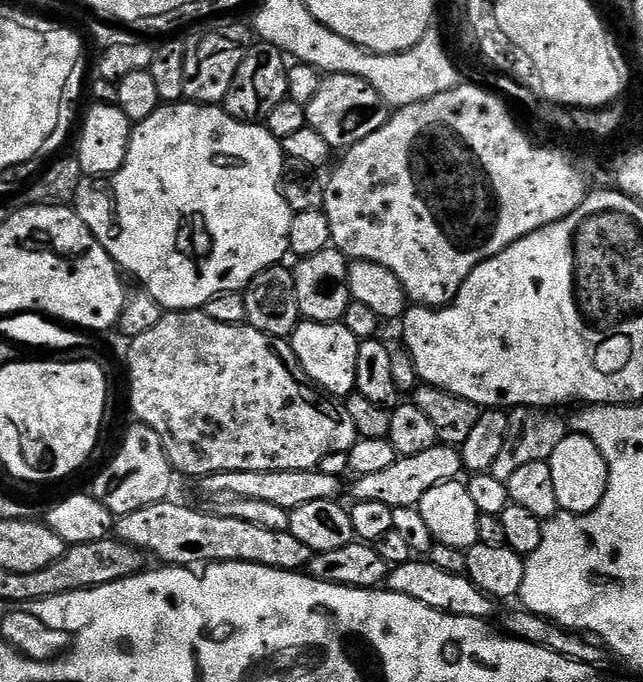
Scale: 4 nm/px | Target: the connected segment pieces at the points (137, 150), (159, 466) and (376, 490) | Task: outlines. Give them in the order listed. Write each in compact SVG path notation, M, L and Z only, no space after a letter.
M177 102L164 104L156 108L150 118L139 121L132 129L130 146L126 154L126 162L113 176L107 178L85 178L81 180L74 207L76 212L86 222L88 229L103 248L112 255L116 267L128 272L137 280L137 285L148 292L159 302L161 309L173 312L190 312L203 309L210 298L223 292L241 291L262 270L271 268L273 264L281 263L288 252L288 235L290 222L294 215L292 209L286 206L286 198L280 192L280 182L284 178L286 157L281 141L270 134L270 130L263 123L236 120L226 114L223 107L211 104L193 104L191 102Z
M132 422L120 440L120 449L117 450L116 457L93 478L90 495L98 502L102 502L102 506L106 506L106 510L110 510L113 517L119 518L126 514L134 514L134 510L142 510L151 504L165 503L169 499L168 491L172 488L172 476L174 477L174 469L168 463L168 455L164 453L160 439L146 425Z
M435 444L430 450L422 450L422 454L413 456L402 456L396 459L394 466L386 466L386 470L377 470L375 474L353 479L352 497L353 501L382 502L382 506L393 508L417 507L426 494L434 486L442 482L460 480L465 471L464 463L460 457L459 447L450 444Z

